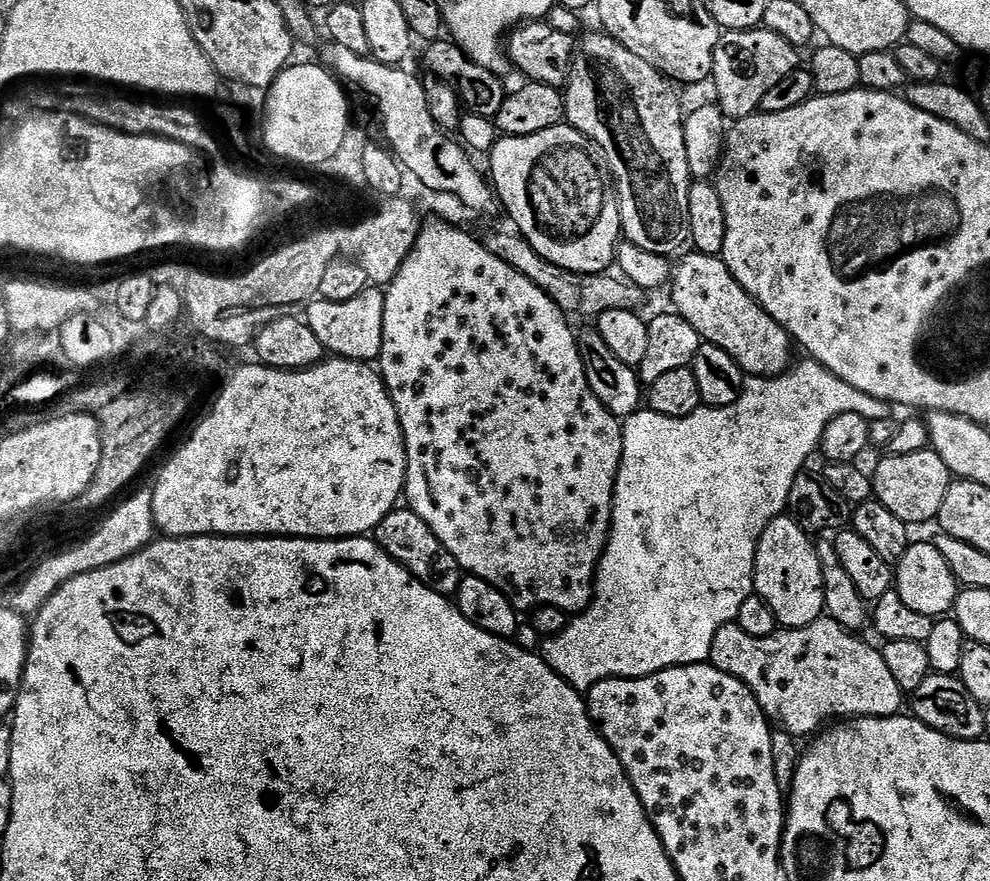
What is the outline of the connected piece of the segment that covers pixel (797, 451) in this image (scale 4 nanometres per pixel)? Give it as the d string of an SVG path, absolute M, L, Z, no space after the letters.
M804 358L804 361L793 363L788 371L783 372L781 376L748 376L744 381L744 393L738 398L738 402L734 402L725 408L709 408L702 406L698 410L694 410L694 414L690 414L686 418L666 418L662 414L653 412L651 410L641 410L632 416L623 417L622 427L624 429L624 437L622 438L622 458L620 459L620 469L618 470L618 478L614 486L614 502L612 503L612 529L608 535L608 545L604 547L604 553L600 559L600 565L596 567L596 582L592 590L592 600L589 602L587 608L583 612L573 615L568 621L566 630L562 630L556 636L547 637L543 641L544 649L542 655L547 664L558 673L570 686L581 690L587 690L595 686L598 682L603 680L633 680L634 678L642 678L649 676L655 672L661 672L667 668L677 668L683 664L702 664L705 663L712 655L712 647L714 646L714 634L718 634L718 630L722 630L722 626L736 622L739 618L739 611L742 609L742 604L748 598L754 595L756 587L756 555L758 554L758 542L762 538L762 534L766 530L766 526L774 518L785 515L788 499L790 498L790 486L794 486L794 478L798 478L800 472L805 471L808 459L812 455L817 455L818 449L821 447L821 440L826 426L830 426L830 422L838 414L862 414L869 422L873 420L881 420L882 418L893 418L894 408L887 400L879 400L870 394L866 394L862 390L858 390L854 386L847 384L842 378L838 378L832 373L829 368L823 368L816 360L811 358Z

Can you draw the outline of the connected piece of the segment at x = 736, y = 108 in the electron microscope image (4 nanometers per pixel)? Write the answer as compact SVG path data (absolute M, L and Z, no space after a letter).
M763 26L725 31L714 50L714 66L710 77L711 83L716 83L715 99L725 117L743 118L757 111L766 93L777 82L782 82L786 74L801 67L800 56L798 49L786 42L786 38Z

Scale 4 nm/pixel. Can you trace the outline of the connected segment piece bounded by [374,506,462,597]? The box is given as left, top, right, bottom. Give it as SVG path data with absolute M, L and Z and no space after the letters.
M407 506L397 507L389 516L382 518L382 522L376 527L374 539L383 548L386 554L394 557L407 572L417 576L430 590L441 592L442 595L451 597L460 589L462 569L460 563L438 542L434 530L418 518L418 514Z

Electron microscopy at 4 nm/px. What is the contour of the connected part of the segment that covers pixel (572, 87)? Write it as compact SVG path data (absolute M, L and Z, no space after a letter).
M600 30L595 31L588 33L585 31L579 37L581 40L578 40L572 53L572 63L568 70L566 87L563 89L564 114L567 123L594 141L604 151L604 156L608 159L608 166L612 178L616 181L616 192L620 196L620 227L622 229L623 239L647 252L653 252L659 256L671 257L673 255L672 252L678 251L684 243L686 245L689 243L692 234L690 230L690 198L688 195L692 189L694 179L690 166L687 164L686 138L684 137L686 108L680 105L680 96L676 93L678 88L673 81L669 80L667 76L662 75L654 66L650 66L650 62L638 58L638 54L626 50L626 46L622 46L622 42L618 42L613 36L609 36Z

